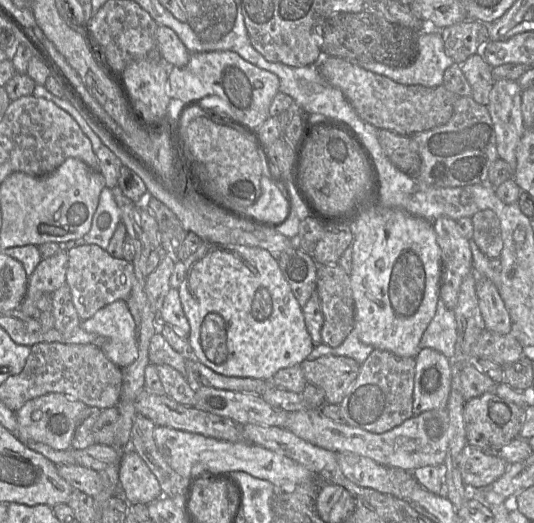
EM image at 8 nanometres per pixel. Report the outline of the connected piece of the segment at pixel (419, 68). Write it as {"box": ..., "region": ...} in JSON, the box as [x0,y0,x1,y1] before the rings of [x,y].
{"box":[357,27,453,88],"region":[[[426,27],[418,37],[419,55],[416,62],[404,69],[392,69],[378,63],[357,64],[361,68],[402,85],[420,85],[435,88],[443,85],[445,70],[453,65],[447,56],[440,30]]]}

